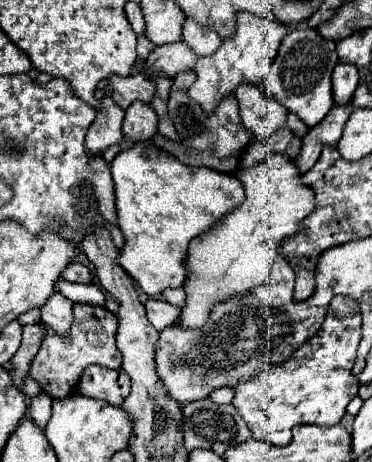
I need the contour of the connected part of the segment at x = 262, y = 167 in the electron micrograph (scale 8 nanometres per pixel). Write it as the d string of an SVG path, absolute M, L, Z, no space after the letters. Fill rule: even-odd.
M273 154L249 170L239 168L235 176L245 186L243 204L225 214L215 226L193 238L189 244L189 278L185 280L187 302L179 316L187 328L203 326L215 302L267 282L267 276L271 276L271 262L277 254L277 244L295 234L297 224L315 210L315 192L311 186L303 184L303 174L293 158Z

